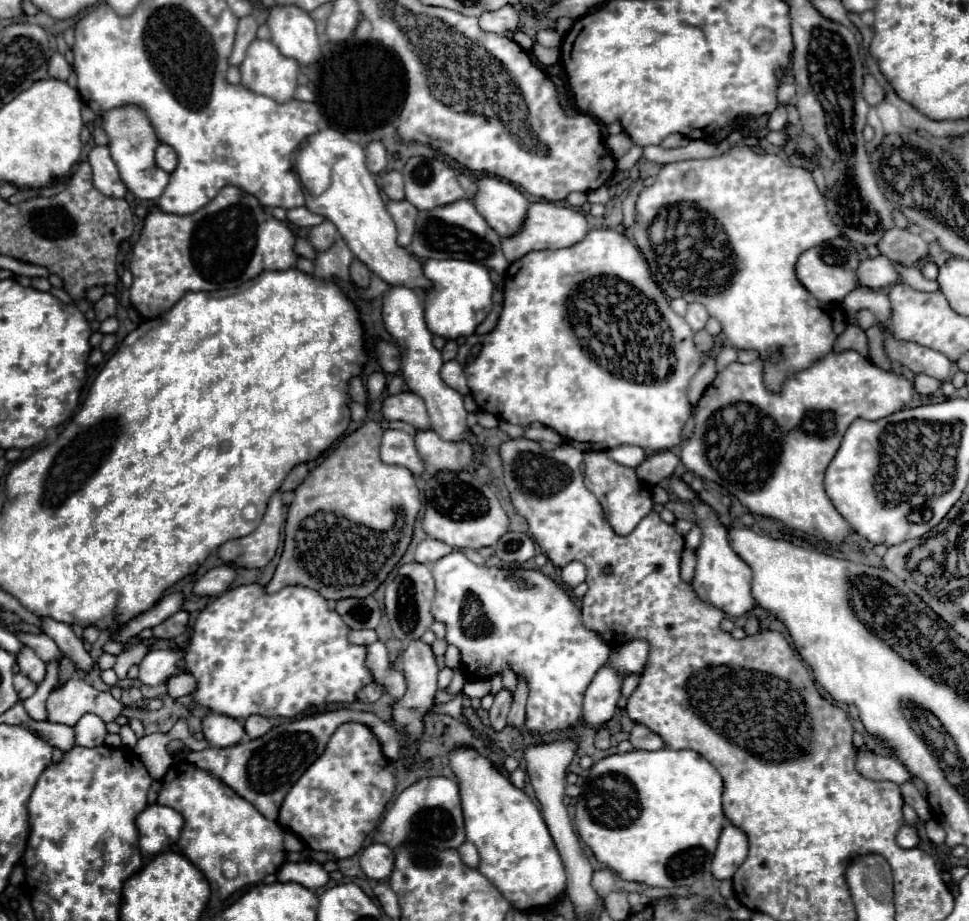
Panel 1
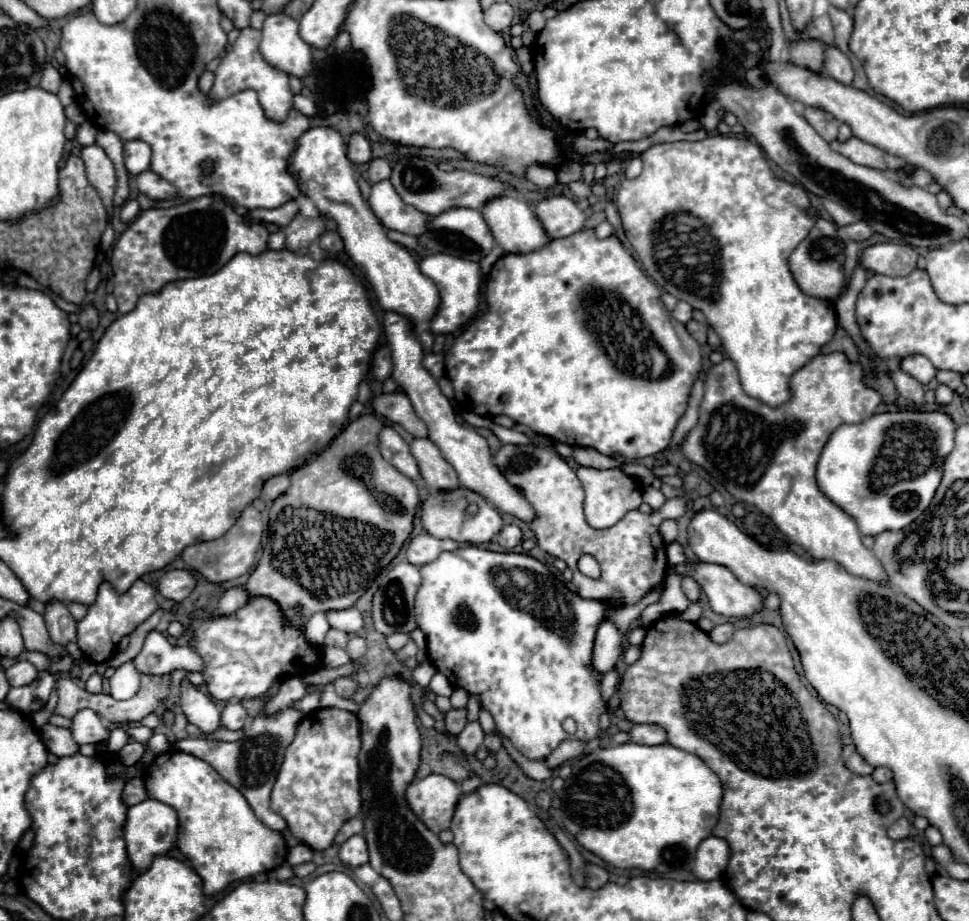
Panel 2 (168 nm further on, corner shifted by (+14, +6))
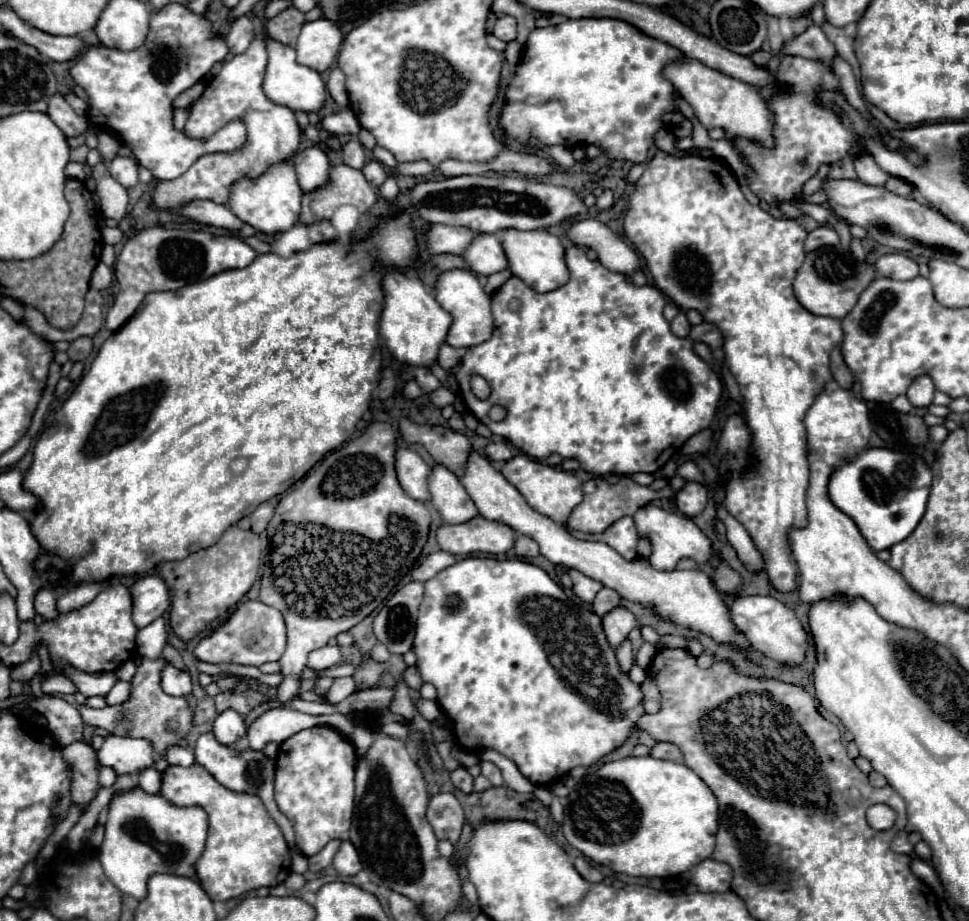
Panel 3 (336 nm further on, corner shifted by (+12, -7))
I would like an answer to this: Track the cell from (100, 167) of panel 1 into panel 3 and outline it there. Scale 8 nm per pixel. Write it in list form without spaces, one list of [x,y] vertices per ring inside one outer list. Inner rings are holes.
[[[104,162],[94,168],[92,176],[96,178],[96,194],[100,200],[102,216],[120,222],[128,210],[128,190],[114,178],[110,178],[110,172]]]

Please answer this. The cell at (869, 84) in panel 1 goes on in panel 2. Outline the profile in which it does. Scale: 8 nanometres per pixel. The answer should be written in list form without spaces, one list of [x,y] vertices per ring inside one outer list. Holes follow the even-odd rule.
[[[828,47],[828,77],[844,85],[852,85],[854,81],[852,63],[838,47]]]

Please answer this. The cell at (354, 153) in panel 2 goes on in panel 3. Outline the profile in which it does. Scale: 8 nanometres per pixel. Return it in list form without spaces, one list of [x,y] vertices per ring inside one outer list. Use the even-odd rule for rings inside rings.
[[[350,140],[344,148],[342,148],[342,158],[344,158],[344,164],[360,170],[368,158],[368,152],[366,148],[358,142],[358,140]]]

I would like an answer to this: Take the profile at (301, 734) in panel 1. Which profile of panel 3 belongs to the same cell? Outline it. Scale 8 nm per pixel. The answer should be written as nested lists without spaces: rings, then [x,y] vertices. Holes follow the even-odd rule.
[[[202,734],[198,738],[194,750],[196,750],[196,762],[206,766],[206,770],[210,770],[210,774],[214,774],[214,778],[218,778],[218,782],[222,782],[222,786],[226,786],[230,790],[260,796],[264,806],[270,810],[270,816],[274,818],[274,822],[280,826],[288,846],[294,848],[294,830],[292,830],[288,818],[278,810],[278,806],[274,802],[274,772],[276,772],[276,762],[274,760],[268,760],[266,756],[262,756],[260,752],[254,752],[254,750],[238,752],[230,746],[224,746],[214,738],[214,734]]]

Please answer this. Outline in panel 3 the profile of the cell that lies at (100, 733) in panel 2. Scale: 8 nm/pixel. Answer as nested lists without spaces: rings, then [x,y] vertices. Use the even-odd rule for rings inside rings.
[[[108,736],[98,750],[98,762],[102,766],[110,766],[118,776],[140,774],[142,770],[154,766],[156,752],[144,738]]]

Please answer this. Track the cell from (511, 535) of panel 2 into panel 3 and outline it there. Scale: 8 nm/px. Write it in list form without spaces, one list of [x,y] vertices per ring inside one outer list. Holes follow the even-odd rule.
[[[518,536],[516,544],[514,544],[514,552],[522,558],[532,558],[532,556],[538,556],[538,544],[530,538],[530,536]]]

